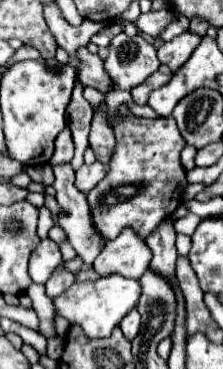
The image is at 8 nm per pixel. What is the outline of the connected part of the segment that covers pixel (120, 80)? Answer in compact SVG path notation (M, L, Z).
M120 33L110 41L108 51L110 53L104 61L106 71L112 81L126 91L146 81L160 67L156 47L142 35L128 37Z

